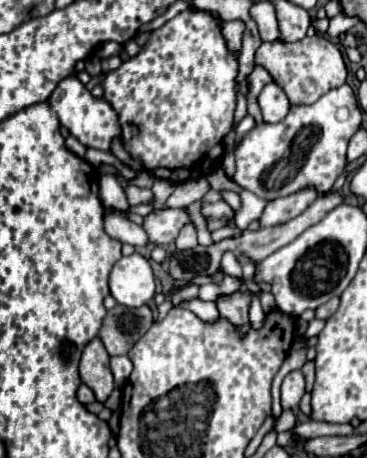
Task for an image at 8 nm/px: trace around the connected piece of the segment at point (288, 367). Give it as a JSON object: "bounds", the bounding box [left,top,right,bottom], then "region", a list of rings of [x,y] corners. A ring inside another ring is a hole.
{"bounds":[272,340,306,418],"region":[[[306,340],[294,344],[294,350],[288,354],[288,358],[284,360],[282,368],[278,370],[278,374],[276,374],[274,382],[272,382],[272,400],[274,400],[274,404],[272,404],[272,414],[274,414],[276,418],[278,418],[278,414],[282,412],[282,406],[280,406],[280,384],[282,384],[284,376],[286,376],[288,372],[302,368],[304,362],[306,362]]]}

